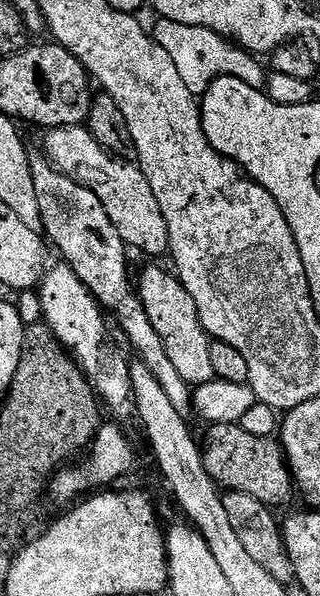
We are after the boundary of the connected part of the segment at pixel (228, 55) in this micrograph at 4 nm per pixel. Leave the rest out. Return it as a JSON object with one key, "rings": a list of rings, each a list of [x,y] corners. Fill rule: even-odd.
{"rings":[[[167,17],[155,20],[155,22],[154,29],[152,25],[154,42],[164,47],[164,51],[168,51],[188,91],[192,91],[195,95],[204,94],[212,82],[221,77],[240,79],[253,89],[262,89],[265,86],[267,70],[262,70],[262,65],[258,62],[261,60],[255,54],[247,53],[241,45],[221,37],[219,33],[208,27],[176,23]]]}

